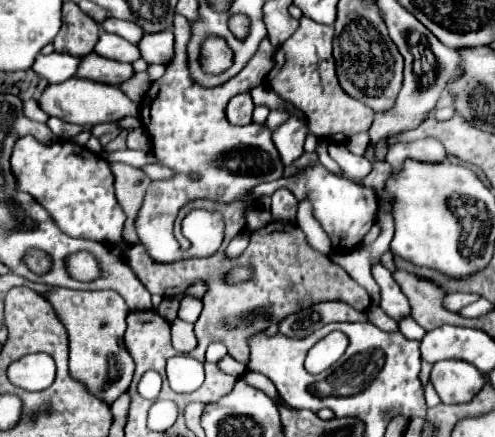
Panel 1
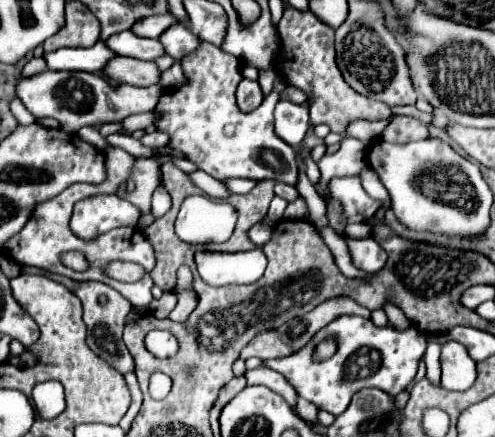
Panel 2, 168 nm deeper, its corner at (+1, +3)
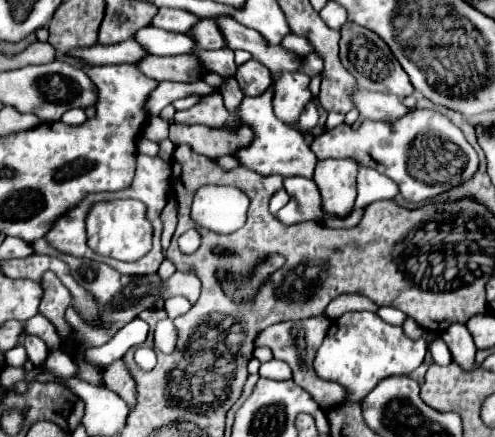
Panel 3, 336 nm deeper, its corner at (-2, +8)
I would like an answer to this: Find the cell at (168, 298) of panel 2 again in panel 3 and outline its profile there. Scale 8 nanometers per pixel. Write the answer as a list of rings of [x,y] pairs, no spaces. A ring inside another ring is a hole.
[[[173,296],[173,298],[167,298],[165,300],[165,310],[169,314],[169,318],[177,318],[181,314],[185,314],[187,310],[191,308],[191,302],[183,296]]]

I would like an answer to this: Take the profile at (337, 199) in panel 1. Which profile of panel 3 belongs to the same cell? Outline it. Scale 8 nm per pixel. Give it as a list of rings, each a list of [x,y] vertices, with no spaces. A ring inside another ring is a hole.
[[[359,168],[355,208],[367,208],[375,200],[395,198],[397,192],[397,184],[391,178],[379,174],[373,168]]]

